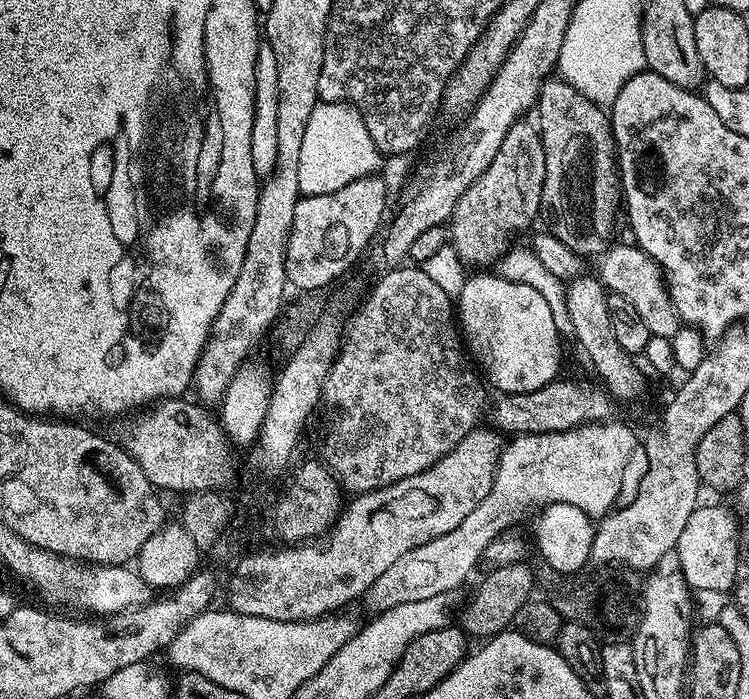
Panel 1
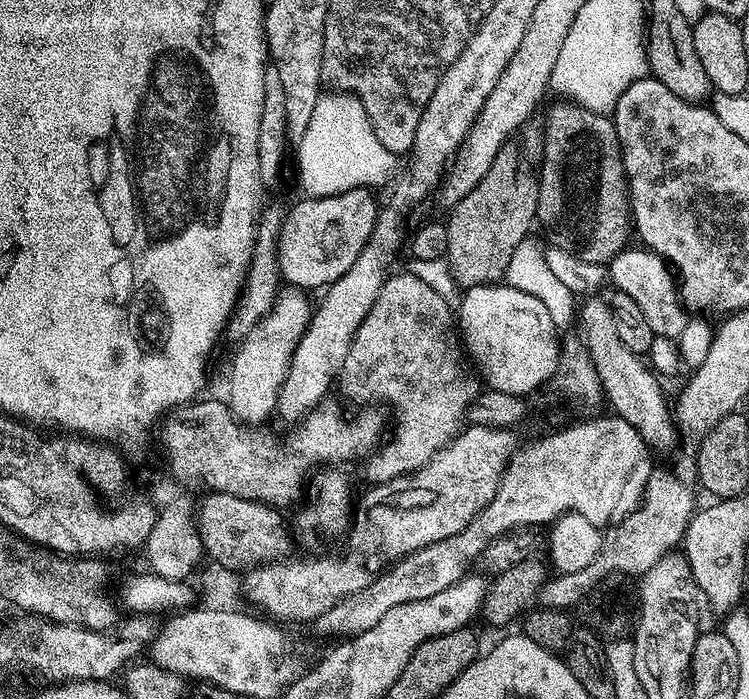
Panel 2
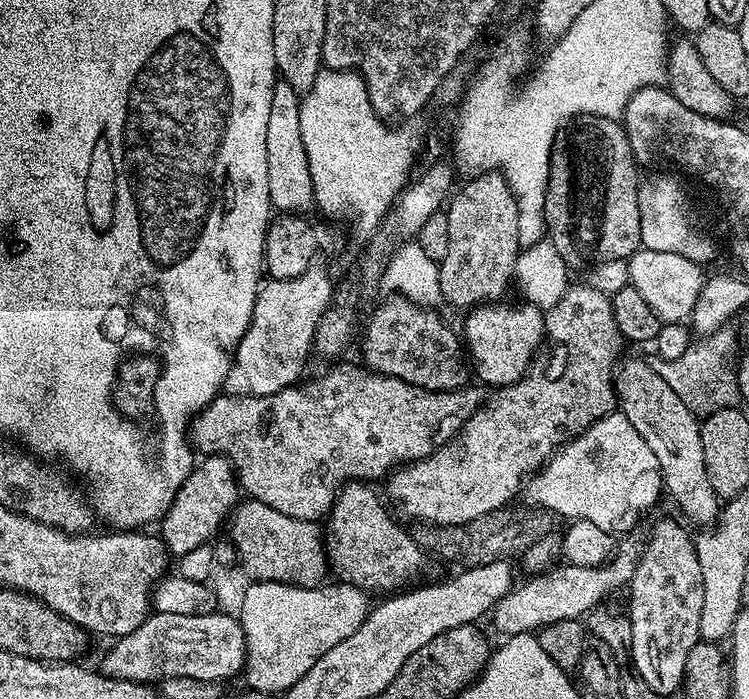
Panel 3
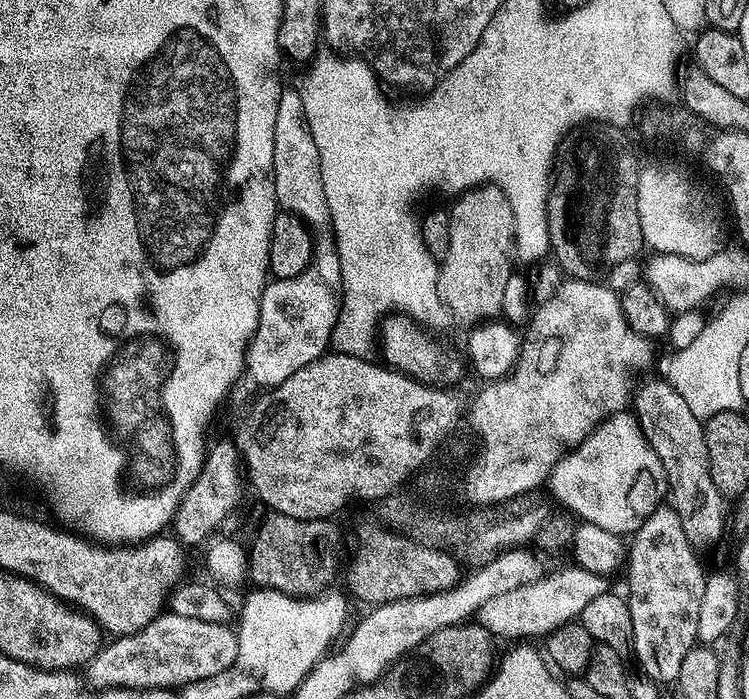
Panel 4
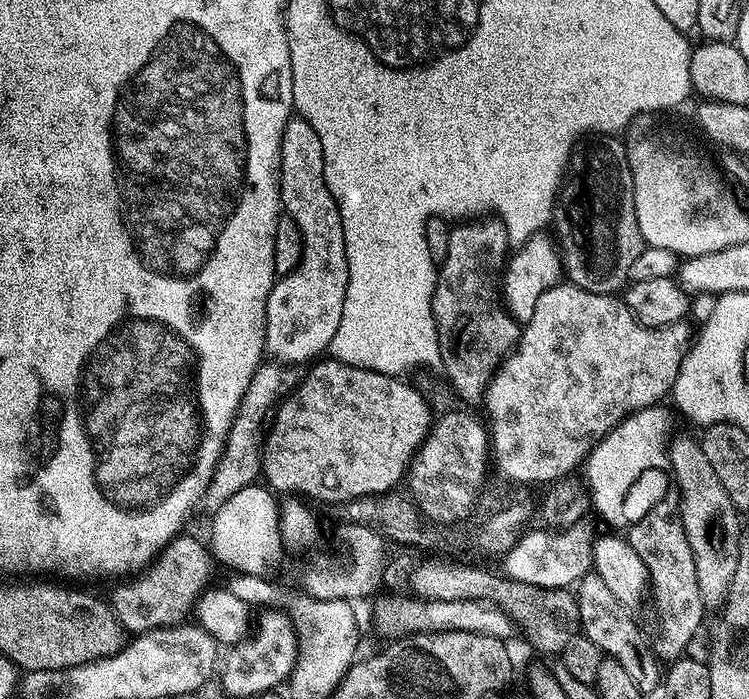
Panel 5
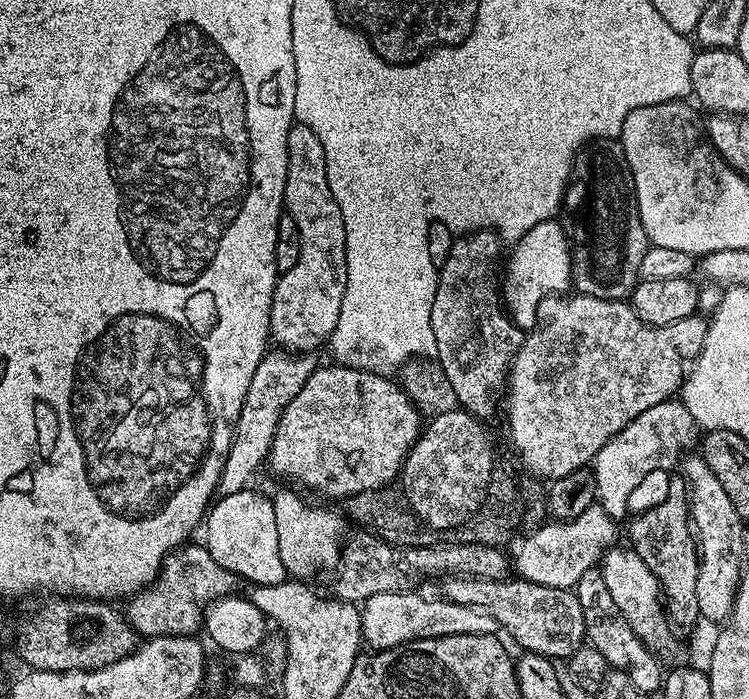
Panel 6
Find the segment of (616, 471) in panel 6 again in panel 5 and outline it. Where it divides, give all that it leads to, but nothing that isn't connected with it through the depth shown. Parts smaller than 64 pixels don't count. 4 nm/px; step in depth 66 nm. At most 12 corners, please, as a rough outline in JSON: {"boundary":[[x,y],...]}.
{"boundary":[[663,407],[624,417],[582,465],[591,507],[624,530],[644,472],[667,473]]}

